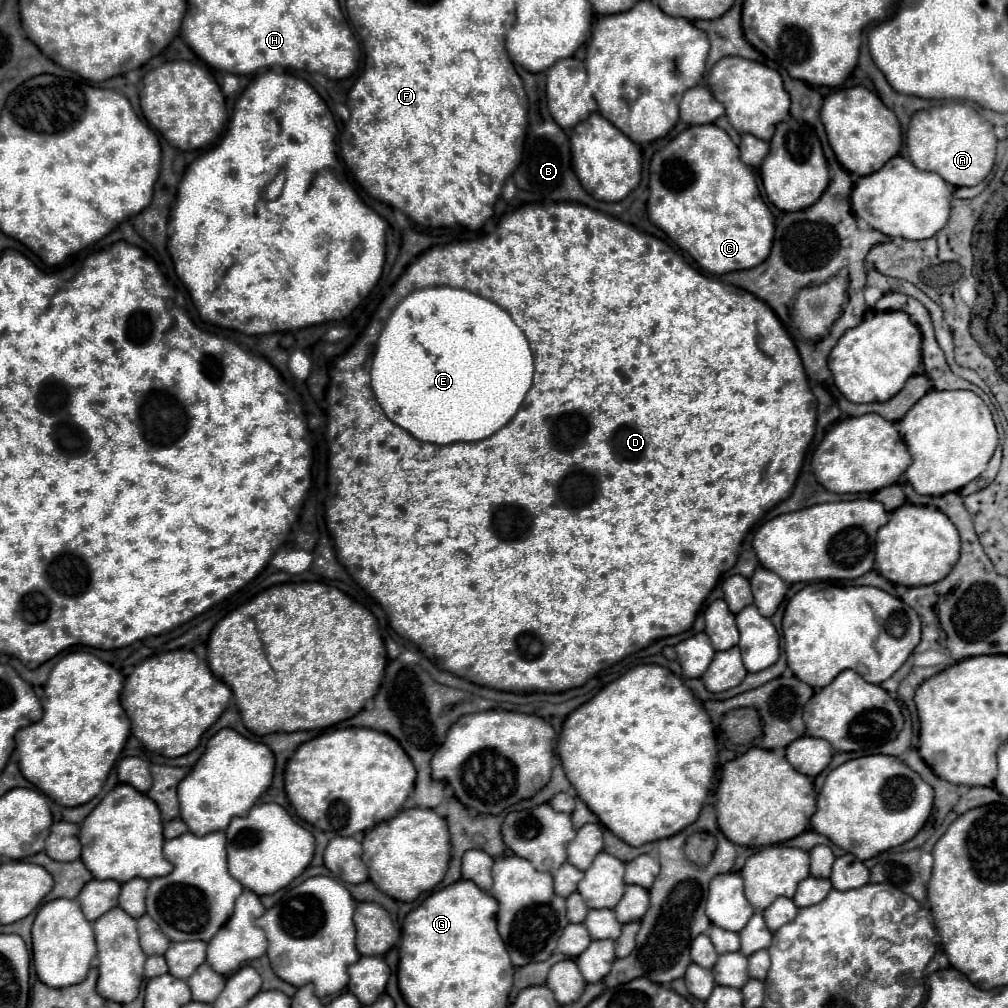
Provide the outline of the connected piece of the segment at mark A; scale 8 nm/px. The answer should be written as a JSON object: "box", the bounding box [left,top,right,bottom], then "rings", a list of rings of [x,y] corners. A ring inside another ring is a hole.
{"box":[906,103,998,187],"rings":[[[946,103],[916,111],[906,133],[906,143],[910,159],[918,169],[938,173],[954,187],[974,187],[992,171],[998,139],[992,123],[978,115],[972,105]]]}

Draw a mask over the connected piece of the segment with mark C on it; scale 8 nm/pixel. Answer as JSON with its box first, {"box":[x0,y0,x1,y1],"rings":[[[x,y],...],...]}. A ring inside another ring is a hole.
{"box":[648,125,774,275],"rings":[[[696,125],[676,135],[666,147],[652,155],[648,187],[650,221],[662,229],[680,249],[690,253],[702,269],[716,275],[752,269],[770,255],[774,239],[774,217],[758,191],[750,167],[740,161],[740,151],[728,133],[724,133],[724,129],[716,125]]]}

